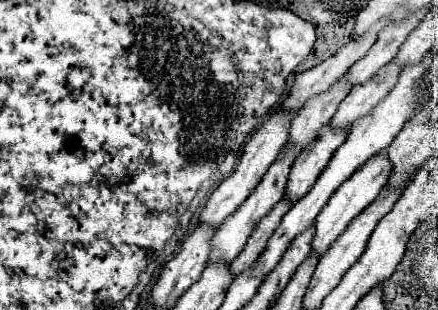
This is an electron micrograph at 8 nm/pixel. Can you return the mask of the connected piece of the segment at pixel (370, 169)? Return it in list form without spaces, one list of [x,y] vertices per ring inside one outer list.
[[[380,152],[372,160],[368,160],[368,164],[364,164],[364,168],[358,168],[350,176],[350,180],[344,180],[344,184],[330,196],[328,204],[322,208],[320,216],[316,218],[316,234],[312,240],[312,250],[318,252],[318,256],[322,256],[332,246],[332,242],[346,230],[346,226],[350,224],[350,220],[354,216],[358,216],[368,204],[372,204],[376,200],[380,190],[386,186],[390,174],[392,174],[392,162],[386,158],[384,152]]]

